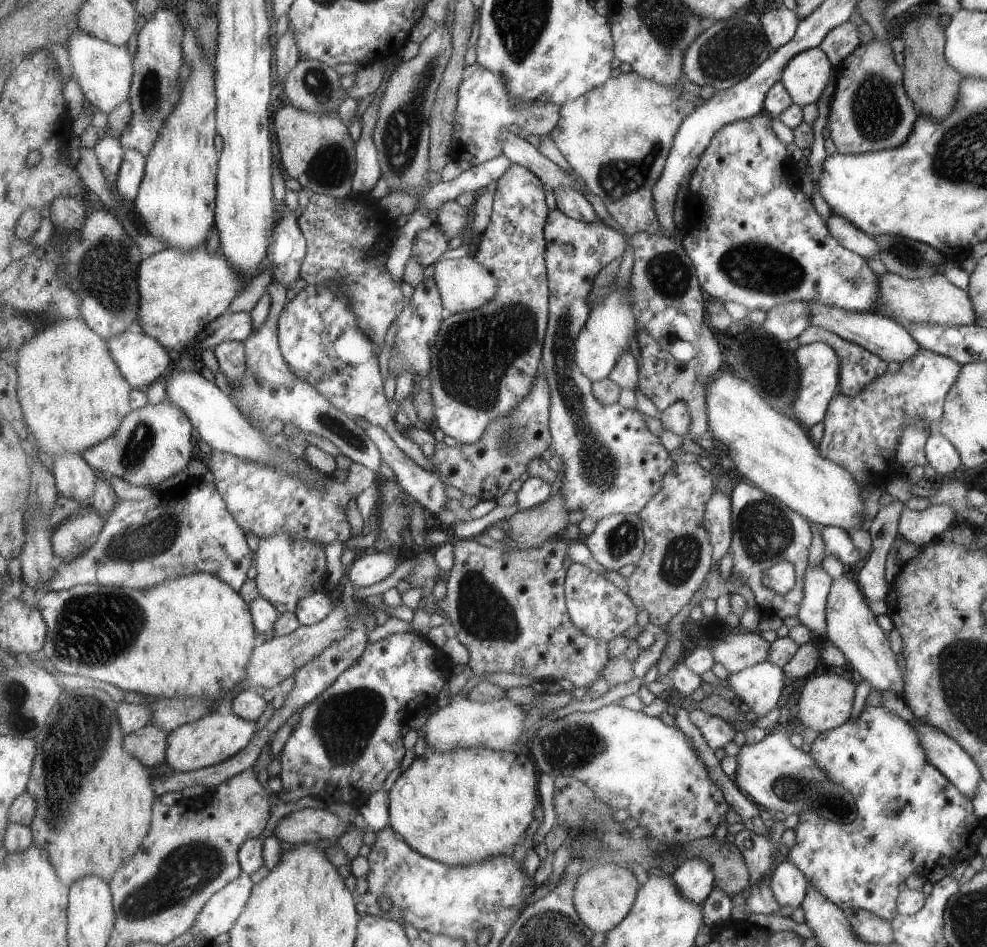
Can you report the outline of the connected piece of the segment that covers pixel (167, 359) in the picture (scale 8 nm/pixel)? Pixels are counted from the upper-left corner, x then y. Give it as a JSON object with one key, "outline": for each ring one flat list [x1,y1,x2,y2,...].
{"outline":[[139,329,127,330,106,340,113,356,134,389,147,388,175,365,175,357,156,338]]}

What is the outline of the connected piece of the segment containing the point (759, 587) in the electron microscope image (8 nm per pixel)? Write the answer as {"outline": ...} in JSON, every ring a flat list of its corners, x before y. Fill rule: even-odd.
{"outline":[[740,479,732,490,732,519,734,541,730,552,734,578,750,588,761,616,775,615,782,620,797,616,803,596,802,580,807,566,807,548,811,542,811,530,805,518,749,480],[781,561,794,566,794,586,784,595,772,595,769,590,763,588,762,576,770,566]]}

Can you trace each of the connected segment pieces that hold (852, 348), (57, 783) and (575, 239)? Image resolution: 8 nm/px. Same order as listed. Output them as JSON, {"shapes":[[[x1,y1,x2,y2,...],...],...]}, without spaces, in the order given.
{"shapes":[[[807,325,796,338,800,345,822,342,837,352,841,361,837,392,848,397,881,376,887,368,887,363,876,354,815,325]],[[93,687,64,690,59,697,55,710,53,710,53,714,49,716,47,728,35,738,38,749,36,759,34,760,34,770,31,773,31,780,28,784,28,791,36,800,37,810,30,827,34,832,34,844,47,852,51,862,57,869,60,879,69,886,72,886,73,883,87,875,97,875,110,882,118,870,121,867,125,867,134,858,138,848,142,846,146,836,150,834,156,799,151,770,124,747,125,734,118,715,119,705,120,703,113,700,111,694]],[[556,208,550,212,545,230,547,262,550,278,550,323,548,324,544,353,542,358,543,373,548,376,552,403,550,408,550,427,552,448,562,459,562,493,566,508,582,511,584,516,595,518,597,522,615,513,639,515,664,487,664,479,676,463,671,458,661,438,648,427,644,416,636,409,627,409,618,403,615,406,604,405,594,395,593,381,575,360,575,341,586,327,592,310,588,296,599,272,616,258,622,257,627,250,629,240,605,222,585,224,567,216]]]}

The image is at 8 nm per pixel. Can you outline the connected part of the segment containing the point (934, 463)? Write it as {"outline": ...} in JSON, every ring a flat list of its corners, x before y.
{"outline":[[939,432,930,433,927,437,924,457,934,472,944,479,961,468,957,449]]}

